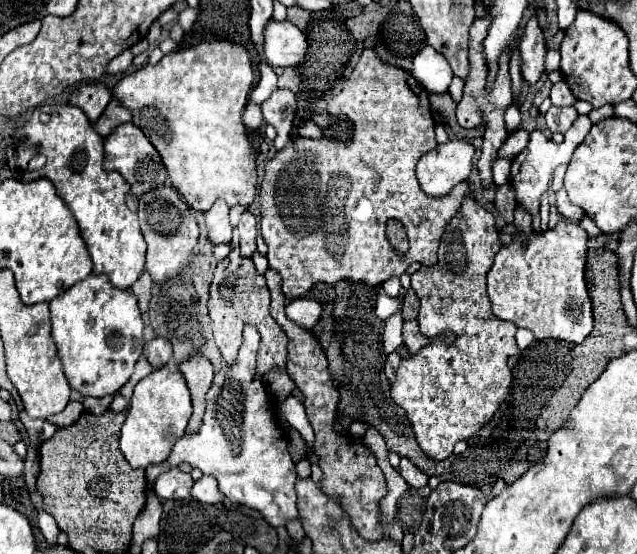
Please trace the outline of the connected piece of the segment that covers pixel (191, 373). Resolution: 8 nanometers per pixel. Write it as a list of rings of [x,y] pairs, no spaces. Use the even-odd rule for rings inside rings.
[[[194,355],[186,363],[182,363],[180,371],[182,371],[182,375],[188,383],[188,389],[192,393],[192,405],[194,405],[194,413],[190,417],[190,423],[188,423],[186,431],[194,433],[202,425],[202,415],[206,411],[206,393],[212,385],[214,371],[212,371],[210,361],[206,361],[200,355]]]

